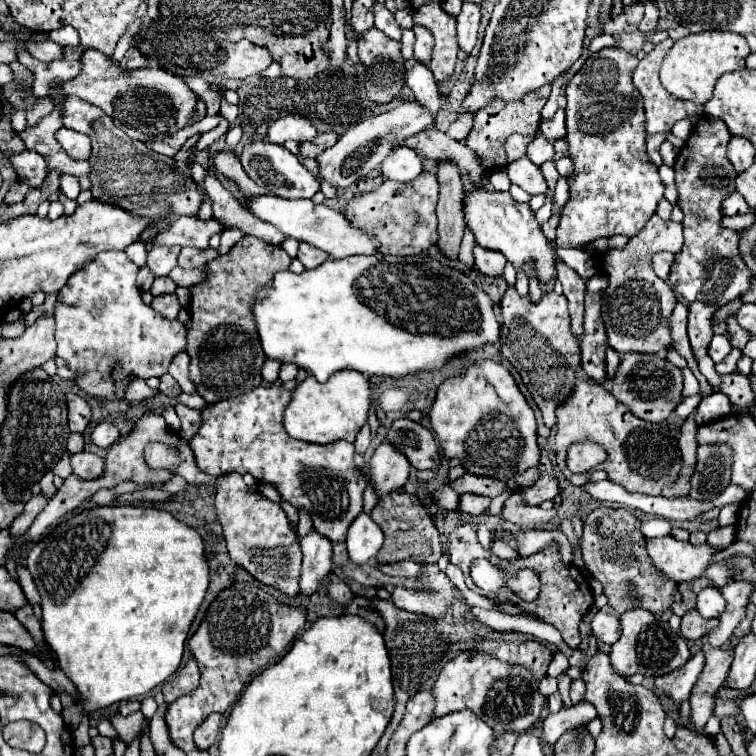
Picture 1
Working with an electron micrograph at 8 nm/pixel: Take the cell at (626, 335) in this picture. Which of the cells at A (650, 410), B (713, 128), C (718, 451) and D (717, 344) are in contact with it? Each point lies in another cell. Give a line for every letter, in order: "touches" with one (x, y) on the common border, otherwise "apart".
A: touches (643, 352)
B: touches (667, 250)
C: apart
D: apart

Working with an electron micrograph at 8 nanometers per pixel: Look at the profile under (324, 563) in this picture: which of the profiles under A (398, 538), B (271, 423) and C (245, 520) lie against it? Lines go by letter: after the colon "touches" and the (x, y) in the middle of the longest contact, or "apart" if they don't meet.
A: apart
B: touches (323, 535)
C: touches (300, 564)

